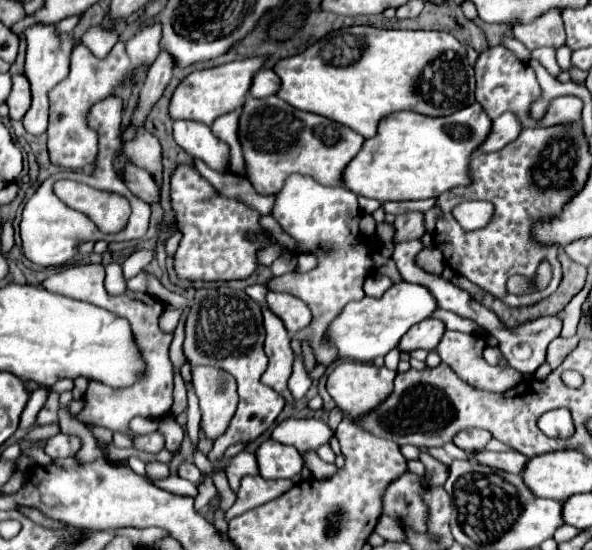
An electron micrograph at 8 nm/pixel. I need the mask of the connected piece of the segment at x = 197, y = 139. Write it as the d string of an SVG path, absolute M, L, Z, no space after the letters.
M194 120L174 122L174 140L192 156L204 160L214 170L228 170L228 148L206 124Z

